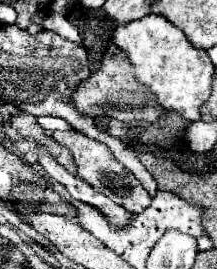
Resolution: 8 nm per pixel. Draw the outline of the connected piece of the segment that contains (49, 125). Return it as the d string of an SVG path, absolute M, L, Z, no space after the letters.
M38 117L36 123L44 129L44 131L66 131L70 129L70 125L66 121L62 121L60 117Z

